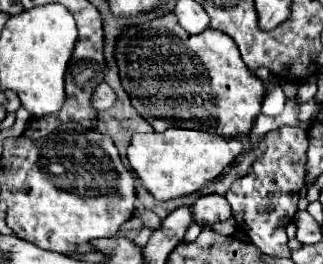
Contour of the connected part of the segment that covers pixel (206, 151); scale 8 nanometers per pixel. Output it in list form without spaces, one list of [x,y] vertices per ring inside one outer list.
[[[171,127],[165,133],[135,133],[127,149],[127,159],[135,175],[141,179],[143,189],[159,201],[169,201],[199,193],[209,181],[221,177],[241,153],[241,139],[219,139],[219,135]]]

